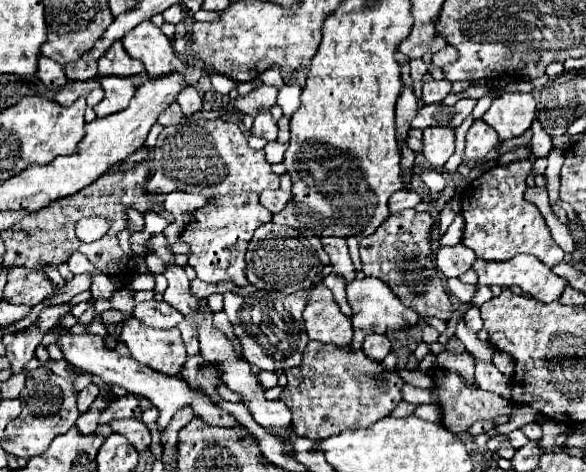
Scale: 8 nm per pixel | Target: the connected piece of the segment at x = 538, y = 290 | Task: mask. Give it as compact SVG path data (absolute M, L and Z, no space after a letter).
M518 254L518 258L512 258L512 260L506 260L506 262L484 262L484 260L476 260L474 262L474 272L478 274L478 284L484 284L484 286L492 286L492 284L500 284L504 288L510 288L510 286L520 286L524 294L540 300L540 302L554 302L562 296L564 288L568 286L568 282L560 276L554 276L552 270L548 266L544 266L538 258L530 256L530 254Z

